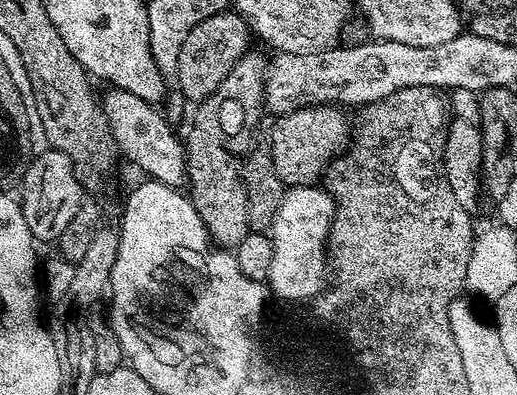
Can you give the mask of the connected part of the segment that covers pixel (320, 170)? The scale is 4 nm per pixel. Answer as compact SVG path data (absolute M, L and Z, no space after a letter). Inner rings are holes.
M328 103L307 105L274 118L271 125L273 167L277 167L277 175L281 175L284 186L316 184L326 174L329 163L347 148L353 136L353 125L342 112L338 104Z

